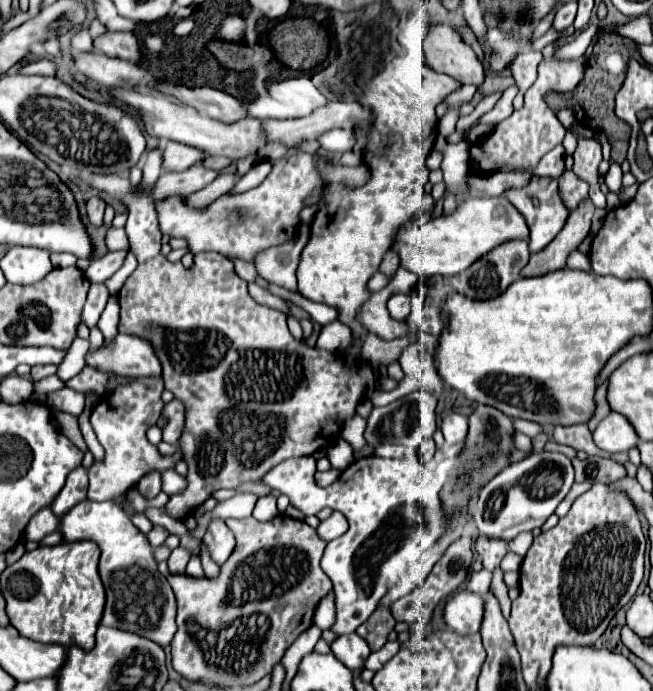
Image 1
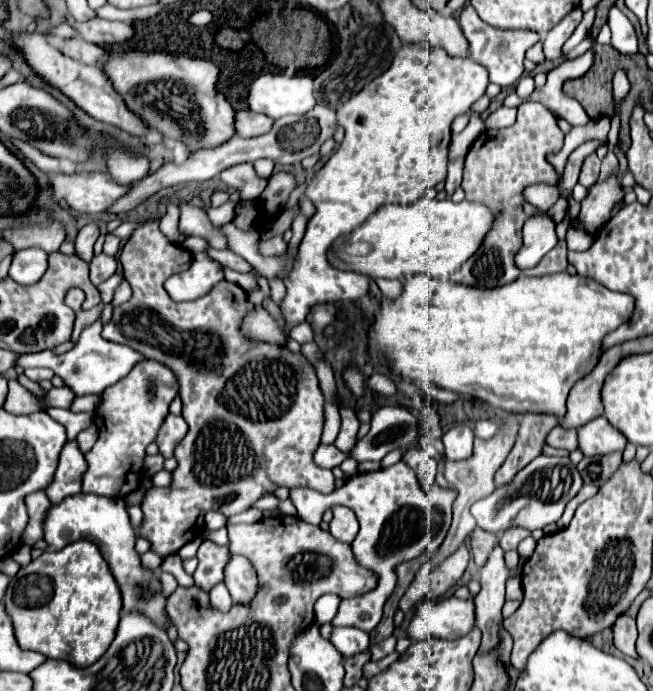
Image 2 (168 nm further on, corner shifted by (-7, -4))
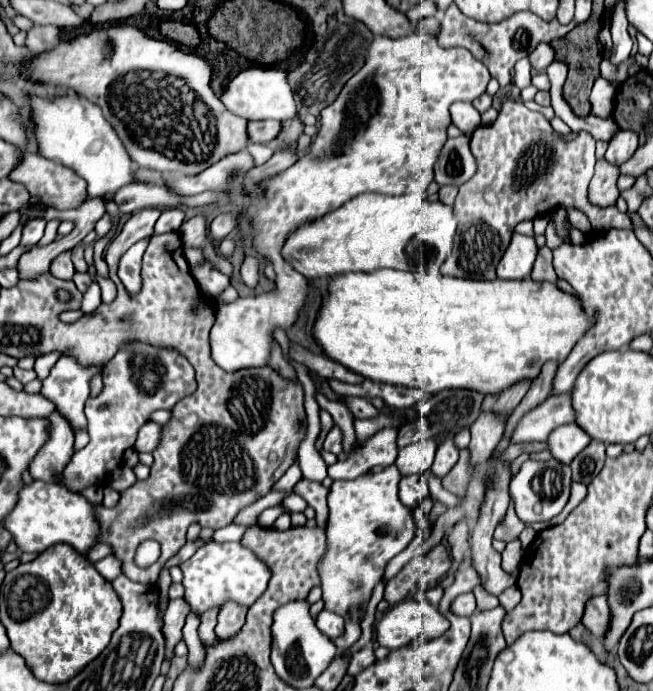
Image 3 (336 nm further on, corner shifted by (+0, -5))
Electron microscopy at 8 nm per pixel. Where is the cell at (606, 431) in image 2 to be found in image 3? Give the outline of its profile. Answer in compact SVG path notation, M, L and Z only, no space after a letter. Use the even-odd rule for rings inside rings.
M567 423L551 431L545 443L553 459L561 463L571 463L573 457L589 445L589 441L591 441L589 435L581 427L577 427L575 423Z

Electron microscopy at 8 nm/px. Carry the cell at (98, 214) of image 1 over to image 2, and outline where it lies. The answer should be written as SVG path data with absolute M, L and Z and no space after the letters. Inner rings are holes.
M94 222L92 224L86 224L78 232L78 238L76 238L76 254L78 254L78 258L90 262L90 258L94 254L92 248L94 248L94 242L98 240L98 236L100 236L100 230L98 230L98 226Z

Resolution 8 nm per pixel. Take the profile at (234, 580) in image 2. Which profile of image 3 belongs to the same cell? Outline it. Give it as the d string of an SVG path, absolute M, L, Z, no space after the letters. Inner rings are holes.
M227 603L217 615L217 625L215 625L217 639L221 639L221 641L233 639L245 623L245 615L247 615L245 607L239 607L235 603Z

